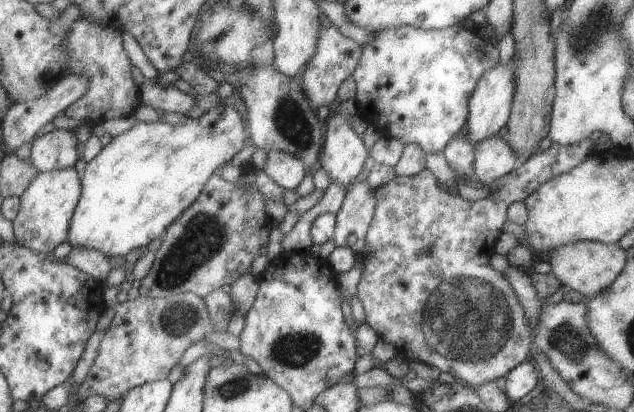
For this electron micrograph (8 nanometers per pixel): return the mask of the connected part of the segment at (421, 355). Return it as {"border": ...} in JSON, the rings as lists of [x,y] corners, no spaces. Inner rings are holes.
{"border":[[[588,136],[576,144],[552,143],[547,150],[535,152],[515,170],[492,183],[490,196],[483,200],[466,200],[456,191],[449,191],[426,168],[414,176],[392,178],[388,184],[374,189],[376,204],[360,253],[362,274],[355,294],[364,309],[366,324],[376,332],[377,338],[391,344],[409,362],[434,366],[440,373],[448,372],[472,388],[506,377],[514,366],[531,359],[532,335],[524,310],[506,278],[490,266],[489,259],[495,253],[497,237],[507,220],[508,206],[523,201],[536,186],[552,176],[564,174],[580,164],[592,153],[590,146]]]}

